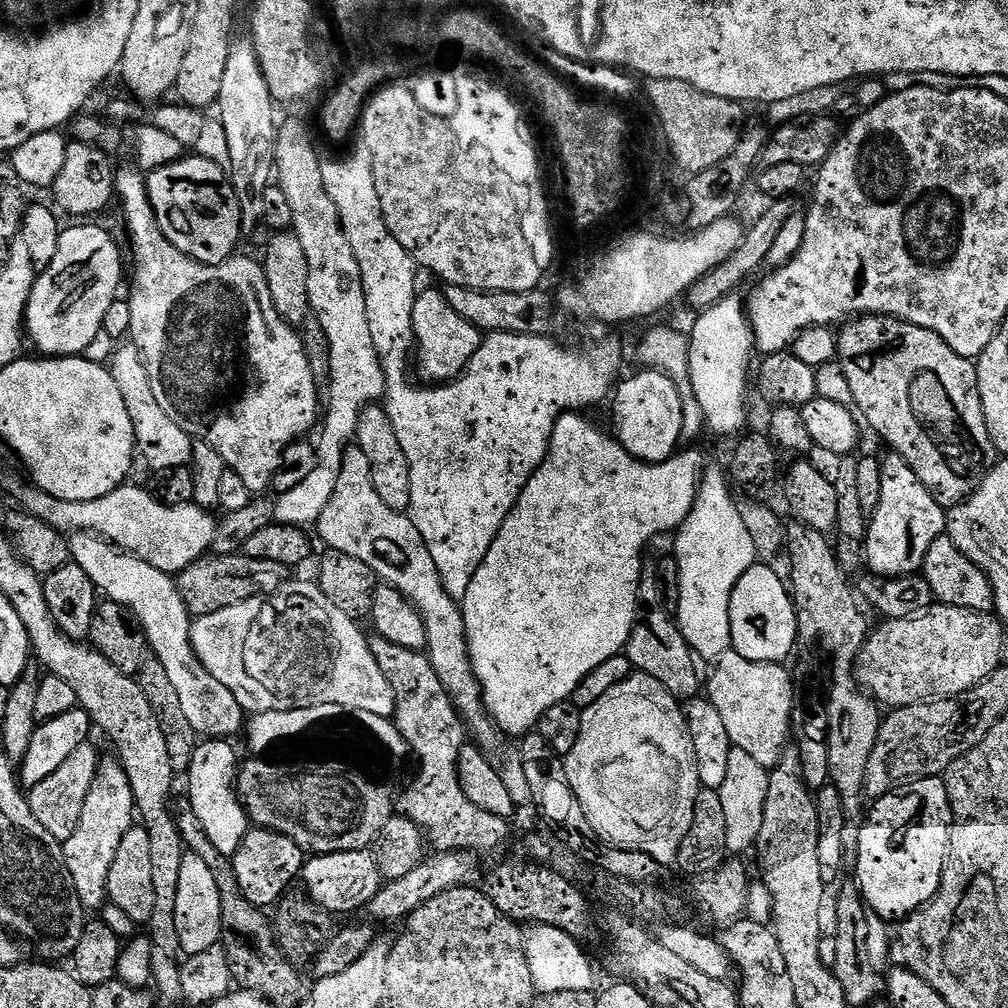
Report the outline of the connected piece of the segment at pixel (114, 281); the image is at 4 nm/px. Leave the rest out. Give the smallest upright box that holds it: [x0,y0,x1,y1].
[23,222,124,358]

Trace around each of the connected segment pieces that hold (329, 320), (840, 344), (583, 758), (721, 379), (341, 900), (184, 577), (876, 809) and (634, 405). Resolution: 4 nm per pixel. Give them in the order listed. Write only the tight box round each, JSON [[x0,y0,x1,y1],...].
[[274,120,384,528],[836,315,998,506],[564,671,700,866],[688,294,754,436],[302,850,382,914],[178,554,290,617],[854,776,953,922],[610,370,684,464]]

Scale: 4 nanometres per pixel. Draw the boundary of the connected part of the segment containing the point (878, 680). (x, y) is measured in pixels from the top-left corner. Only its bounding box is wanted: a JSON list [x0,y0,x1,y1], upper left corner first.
[855,603,1006,709]

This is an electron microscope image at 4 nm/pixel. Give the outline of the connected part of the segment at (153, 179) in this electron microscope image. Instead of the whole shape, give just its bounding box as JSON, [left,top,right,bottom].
[146,154,242,264]

